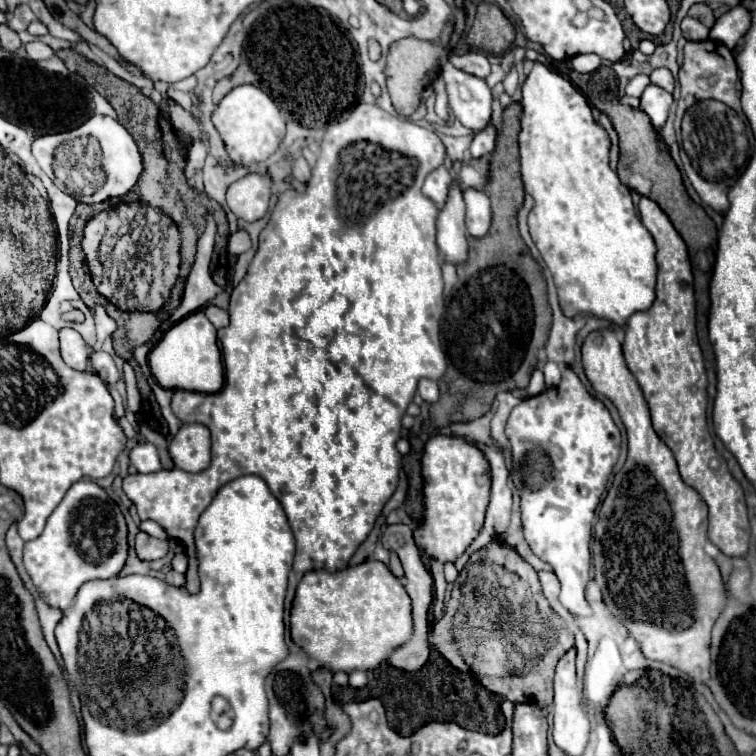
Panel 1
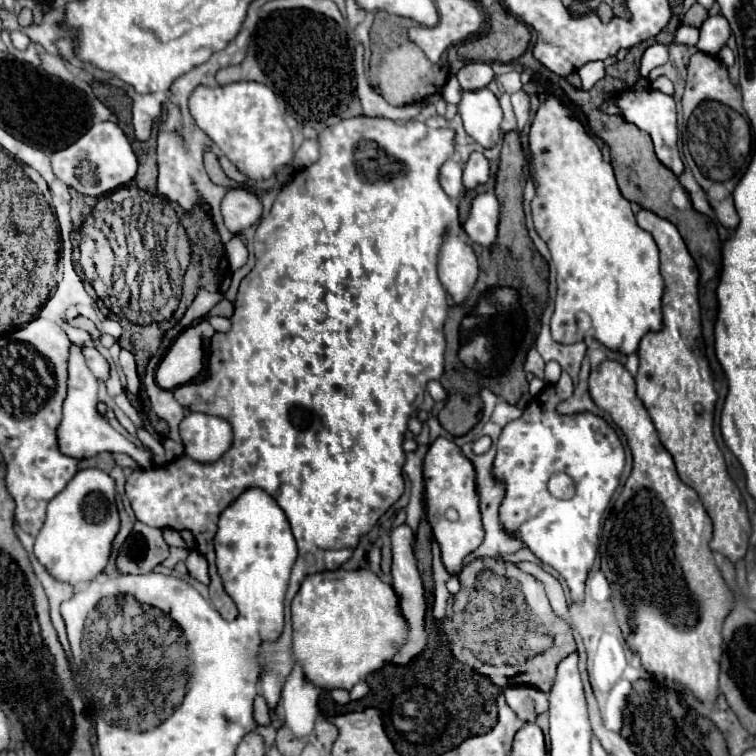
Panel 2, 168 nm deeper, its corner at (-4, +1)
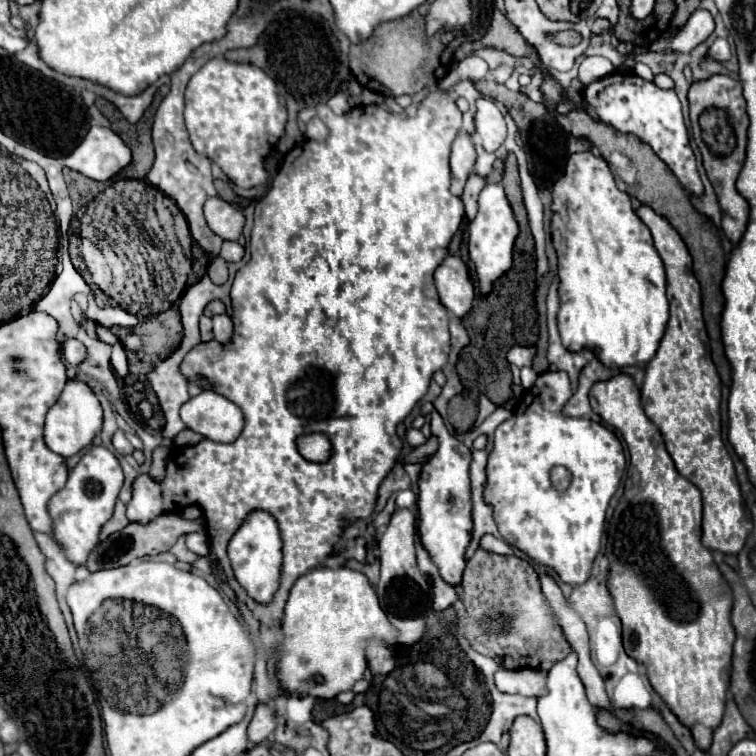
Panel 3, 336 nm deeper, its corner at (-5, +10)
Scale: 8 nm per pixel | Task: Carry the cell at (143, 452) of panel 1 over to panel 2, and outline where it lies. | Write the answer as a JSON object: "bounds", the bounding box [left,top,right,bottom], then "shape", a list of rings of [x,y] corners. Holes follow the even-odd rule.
{"bounds":[57,343,155,469],"shape":[[[71,343],[71,355],[69,355],[69,381],[67,381],[67,399],[63,405],[63,421],[59,425],[57,437],[59,437],[59,449],[61,453],[69,455],[69,457],[93,457],[97,453],[103,451],[111,451],[111,453],[125,453],[129,455],[139,467],[149,469],[155,465],[155,455],[151,453],[151,449],[147,449],[145,445],[135,445],[131,443],[127,437],[123,437],[121,433],[117,433],[103,417],[97,415],[95,405],[97,405],[97,379],[95,375],[89,371],[85,357],[81,355],[81,345]]]}

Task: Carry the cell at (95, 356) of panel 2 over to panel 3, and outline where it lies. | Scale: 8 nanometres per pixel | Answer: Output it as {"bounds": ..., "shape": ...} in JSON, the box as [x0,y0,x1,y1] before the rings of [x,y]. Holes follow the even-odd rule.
{"bounds":[62,338,86,366],"shape":[[[70,338],[62,344],[62,352],[64,352],[64,358],[66,362],[70,362],[72,366],[78,366],[84,358],[86,358],[86,348],[82,342],[78,342],[76,338]]]}

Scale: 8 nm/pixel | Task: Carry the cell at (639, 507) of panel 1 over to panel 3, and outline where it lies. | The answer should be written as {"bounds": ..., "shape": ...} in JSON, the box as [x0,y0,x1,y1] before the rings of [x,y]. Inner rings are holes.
{"bounds":[590,374,734,750],"shape":[[[618,374],[608,382],[596,382],[590,390],[592,410],[612,428],[616,428],[630,452],[630,470],[626,480],[626,494],[614,510],[608,528],[606,556],[610,560],[608,590],[614,598],[616,614],[622,620],[624,650],[630,658],[644,664],[648,680],[658,696],[666,702],[672,714],[690,728],[690,734],[700,750],[708,750],[712,744],[712,732],[722,722],[726,688],[730,684],[730,662],[734,628],[730,622],[732,592],[726,580],[718,578],[718,568],[708,548],[700,542],[702,498],[700,490],[678,474],[670,454],[666,452],[660,430],[650,422],[640,404],[640,390],[630,376]]]}

